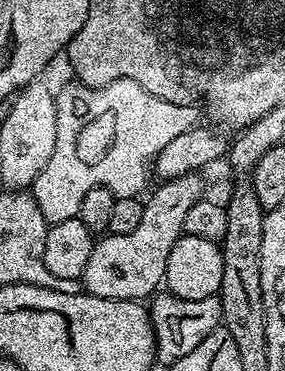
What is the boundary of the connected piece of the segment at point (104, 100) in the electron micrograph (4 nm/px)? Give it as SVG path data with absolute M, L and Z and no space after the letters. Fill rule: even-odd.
M119 79L111 81L110 84L103 85L101 88L86 87L78 81L70 81L62 91L56 92L55 98L57 101L57 128L55 129L55 151L51 153L51 161L47 161L47 169L43 169L37 174L37 180L33 183L31 194L35 202L38 203L39 209L42 210L43 217L47 223L58 223L59 221L67 221L68 219L77 218L77 210L83 201L83 196L86 195L87 189L95 189L96 187L106 187L111 194L118 199L136 199L142 193L141 190L145 186L148 188L149 175L151 179L151 164L156 159L157 154L171 141L175 141L175 137L179 137L179 133L194 126L193 111L189 107L180 107L177 103L172 103L171 100L165 99L169 97L162 97L158 92L147 92L146 89L133 80Z

